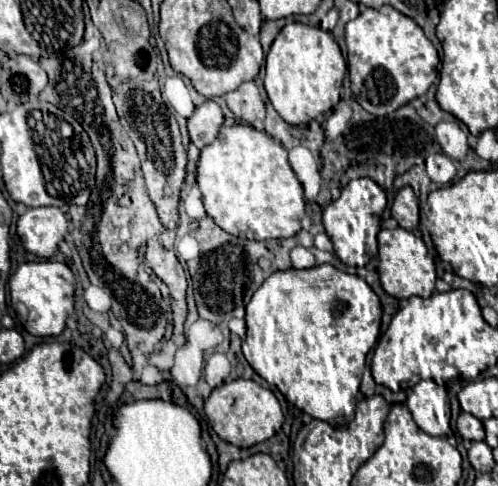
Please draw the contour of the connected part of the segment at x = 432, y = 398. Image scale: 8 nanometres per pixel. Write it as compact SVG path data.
M420 381L410 389L406 405L424 433L440 437L450 433L450 403L444 387L434 381Z

